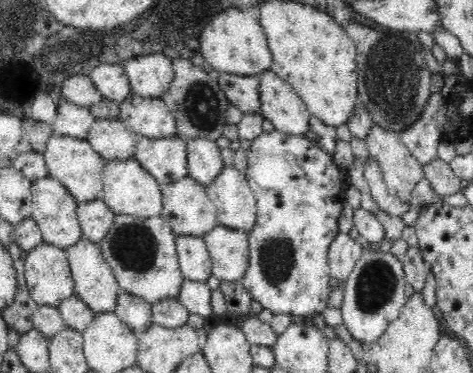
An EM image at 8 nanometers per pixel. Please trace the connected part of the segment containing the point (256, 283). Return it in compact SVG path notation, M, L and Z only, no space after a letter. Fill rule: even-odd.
M274 130L261 133L246 151L248 168L245 170L250 188L256 199L256 221L248 231L248 268L241 279L253 300L258 301L271 314L313 316L328 307L332 292L329 286L328 251L339 234L337 223L345 205L345 177L343 169L334 162L321 146L301 135L287 135Z

